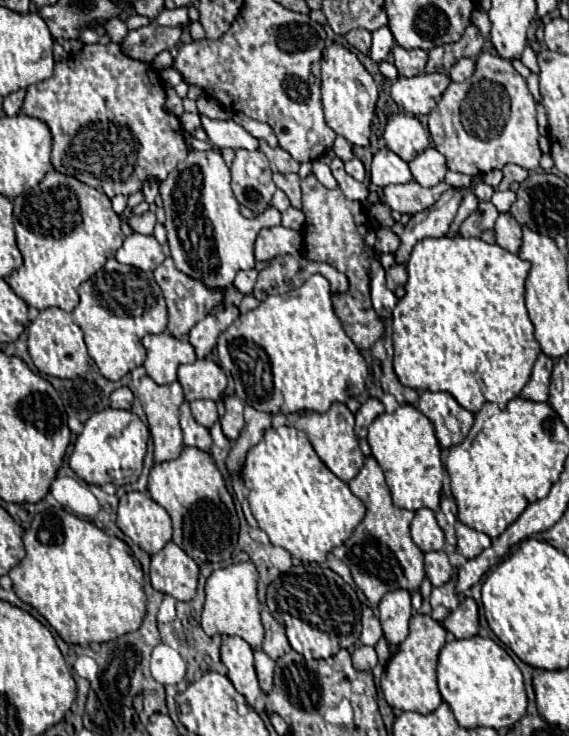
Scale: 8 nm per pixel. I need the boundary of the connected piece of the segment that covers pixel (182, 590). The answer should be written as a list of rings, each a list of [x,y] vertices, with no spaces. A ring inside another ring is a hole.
[[[174,541],[152,555],[150,581],[156,591],[168,593],[178,601],[190,601],[196,595],[198,565]]]

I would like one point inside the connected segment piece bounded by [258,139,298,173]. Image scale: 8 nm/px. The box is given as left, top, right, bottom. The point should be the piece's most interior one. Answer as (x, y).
(280, 161)

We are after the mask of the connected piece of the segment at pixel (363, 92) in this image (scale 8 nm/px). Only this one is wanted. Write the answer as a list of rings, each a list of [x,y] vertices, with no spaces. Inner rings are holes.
[[[338,41],[328,43],[322,51],[322,105],[326,123],[332,127],[332,131],[348,139],[352,145],[368,147],[376,99],[378,87],[356,53],[352,53]]]

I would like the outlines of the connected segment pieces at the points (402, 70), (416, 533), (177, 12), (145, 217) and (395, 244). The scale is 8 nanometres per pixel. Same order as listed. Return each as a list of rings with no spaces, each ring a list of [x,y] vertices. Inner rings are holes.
[[[396,45],[392,49],[394,65],[398,67],[398,73],[404,77],[414,77],[424,73],[424,65],[428,61],[428,53],[424,49],[404,49]]]
[[[418,509],[412,519],[412,539],[414,543],[426,553],[426,551],[440,551],[444,547],[444,533],[436,523],[434,511],[430,509]]]
[[[176,7],[176,9],[164,9],[158,19],[154,19],[158,25],[168,25],[168,27],[178,27],[188,23],[188,11],[186,7]]]
[[[146,211],[142,215],[130,215],[128,217],[128,223],[130,227],[136,231],[136,233],[144,233],[144,235],[152,235],[154,231],[154,225],[156,225],[156,215],[152,211]]]
[[[380,227],[376,231],[376,245],[374,247],[380,253],[396,253],[396,249],[400,247],[400,239],[390,227]]]

